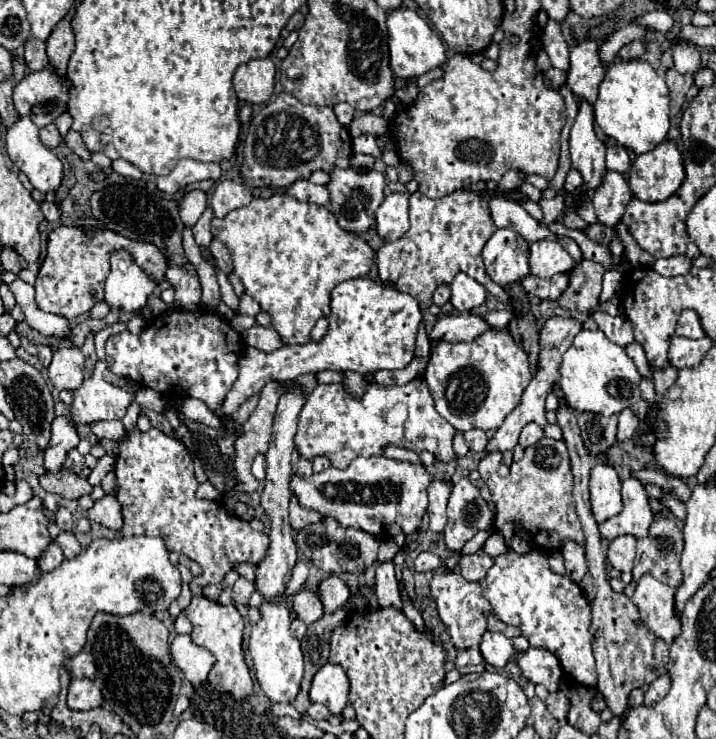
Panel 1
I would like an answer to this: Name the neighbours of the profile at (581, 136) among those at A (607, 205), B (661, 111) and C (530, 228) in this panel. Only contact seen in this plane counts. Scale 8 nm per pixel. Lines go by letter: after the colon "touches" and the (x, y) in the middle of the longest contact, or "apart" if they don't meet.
A: touches (601, 180)
B: touches (593, 111)
C: apart

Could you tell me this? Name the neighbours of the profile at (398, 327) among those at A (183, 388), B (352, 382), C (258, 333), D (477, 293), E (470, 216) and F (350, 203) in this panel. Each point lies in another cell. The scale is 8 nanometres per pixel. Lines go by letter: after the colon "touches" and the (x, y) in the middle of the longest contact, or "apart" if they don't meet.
A: touches (233, 382)
B: touches (354, 371)
C: touches (263, 351)
D: apart
E: touches (401, 291)
F: apart

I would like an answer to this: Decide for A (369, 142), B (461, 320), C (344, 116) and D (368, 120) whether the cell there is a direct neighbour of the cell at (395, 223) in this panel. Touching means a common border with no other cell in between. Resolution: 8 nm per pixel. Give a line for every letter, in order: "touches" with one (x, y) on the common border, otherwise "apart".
A: apart
B: apart
C: apart
D: apart

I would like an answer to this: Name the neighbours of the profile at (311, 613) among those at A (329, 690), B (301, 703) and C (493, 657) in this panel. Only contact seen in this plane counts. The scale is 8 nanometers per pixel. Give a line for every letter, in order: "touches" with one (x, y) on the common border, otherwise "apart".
A: apart
B: touches (315, 620)
C: apart

